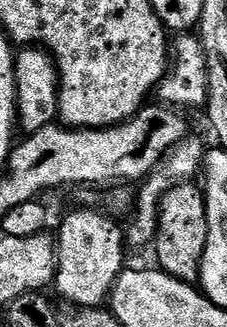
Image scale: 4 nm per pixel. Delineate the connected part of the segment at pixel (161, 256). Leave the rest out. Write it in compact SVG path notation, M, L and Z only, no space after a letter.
M194 182L176 183L163 197L159 207L159 225L153 240L158 270L177 277L182 283L200 282L199 270L209 237L209 221L206 215L204 192L195 188Z

